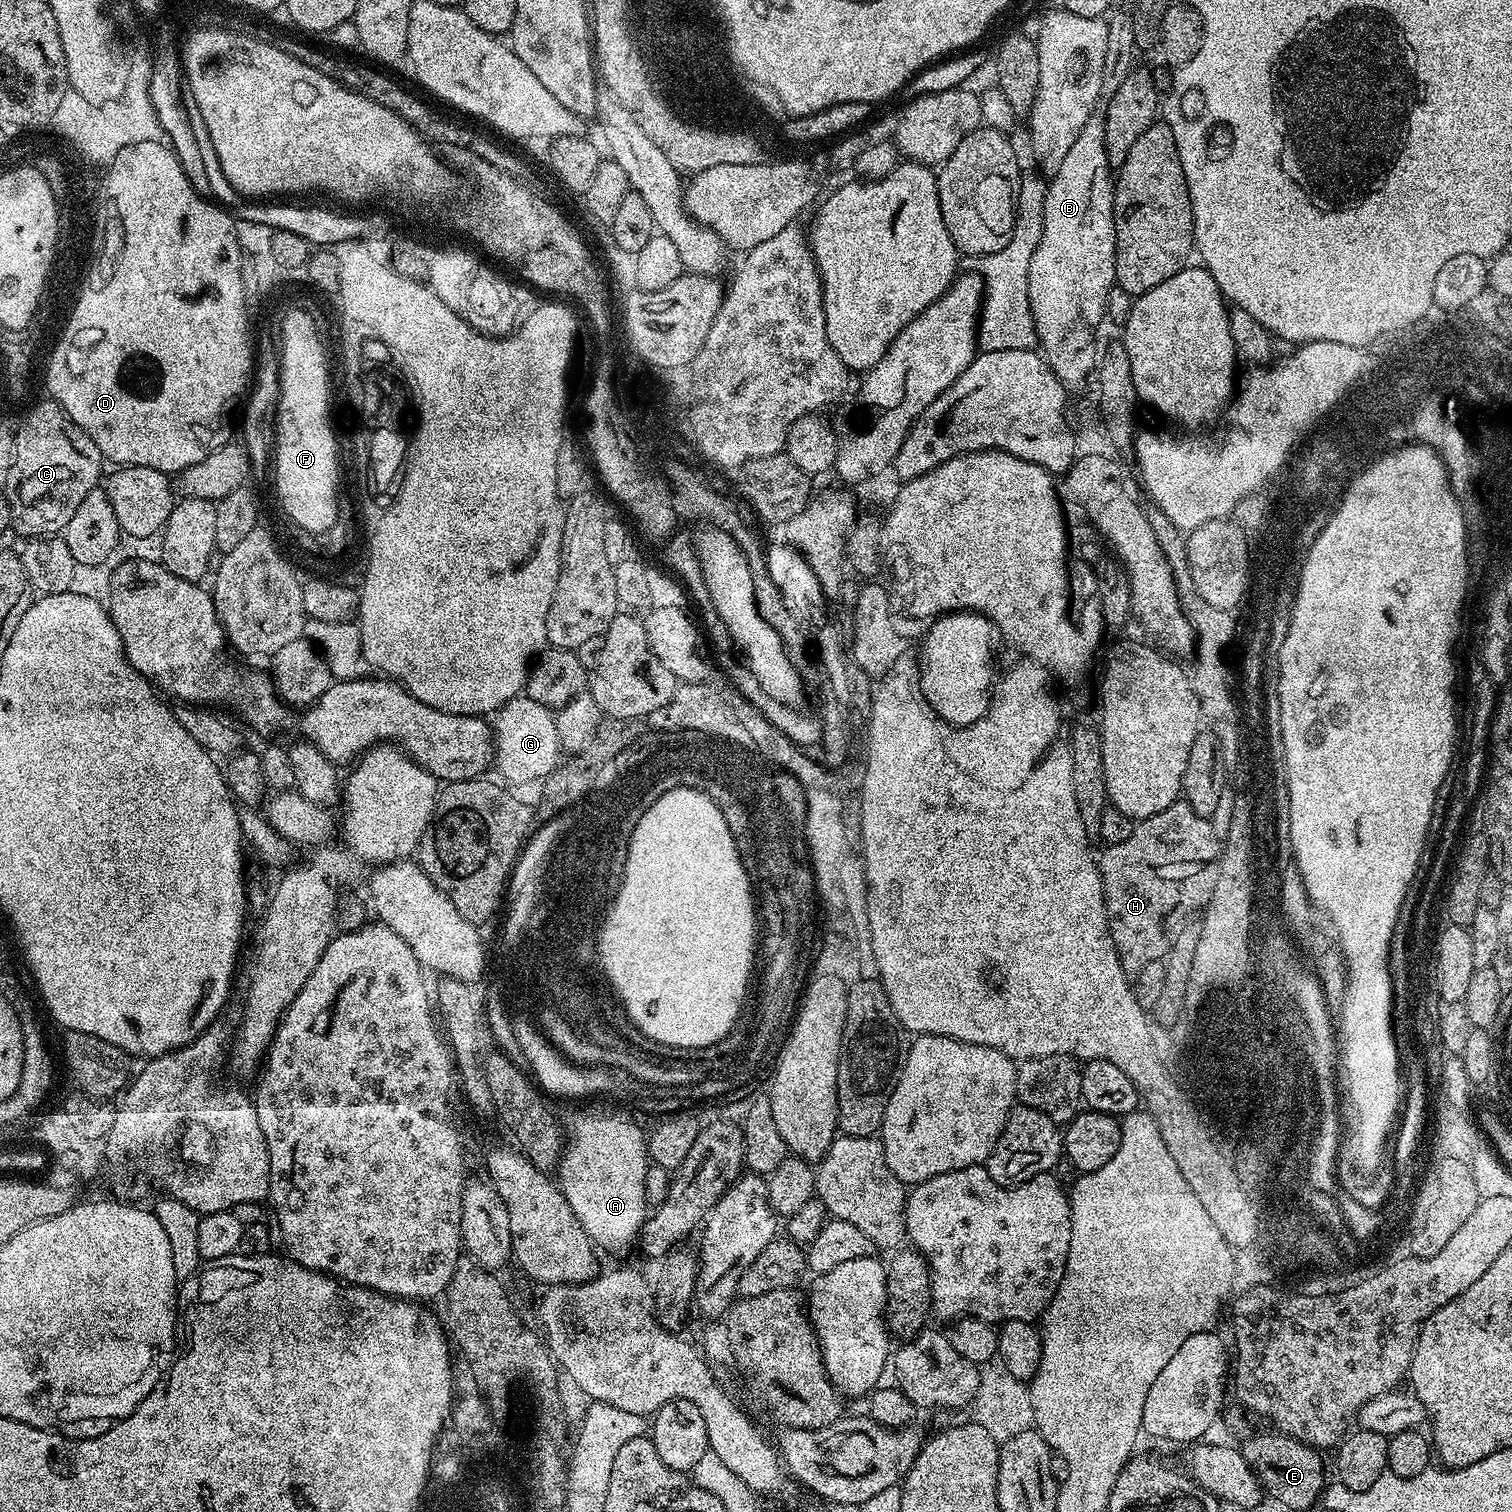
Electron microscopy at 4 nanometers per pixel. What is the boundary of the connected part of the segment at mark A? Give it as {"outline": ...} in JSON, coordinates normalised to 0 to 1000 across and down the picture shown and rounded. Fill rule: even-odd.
{"outline":[[[402,735],[381,739],[368,772],[369,785],[380,806],[397,827],[411,828],[423,818],[427,800],[428,752],[419,742]]]}

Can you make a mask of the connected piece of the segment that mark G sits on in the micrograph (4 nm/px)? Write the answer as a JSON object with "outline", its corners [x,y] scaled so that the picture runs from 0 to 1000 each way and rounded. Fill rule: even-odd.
{"outline":[[[349,459],[342,460],[327,472],[327,491],[327,510],[331,510],[337,516],[337,519],[359,517],[372,503],[370,487],[366,469],[353,464]]]}

